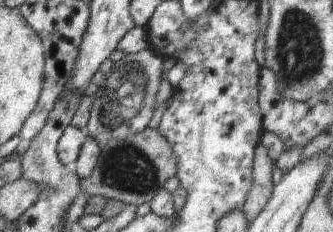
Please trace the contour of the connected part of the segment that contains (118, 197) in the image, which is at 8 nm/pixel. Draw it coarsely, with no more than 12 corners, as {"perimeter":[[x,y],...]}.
{"perimeter":[[156,128],[108,140],[81,197],[150,203],[177,175]]}

